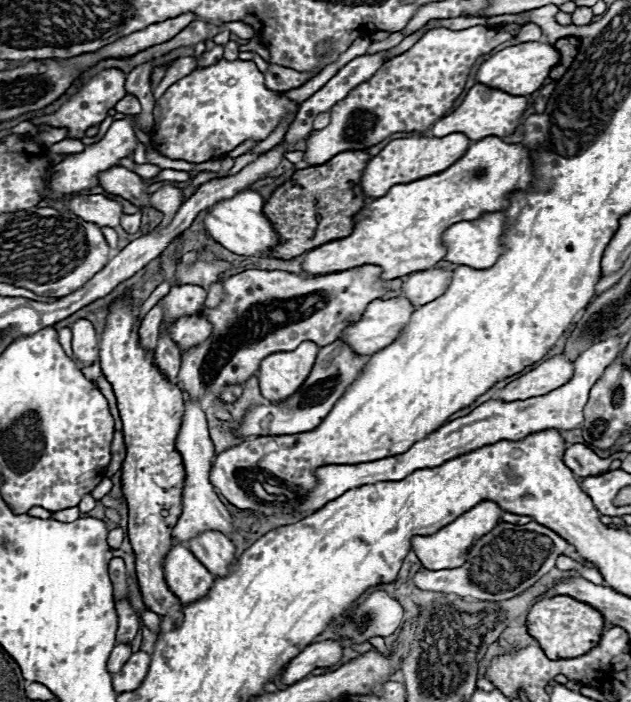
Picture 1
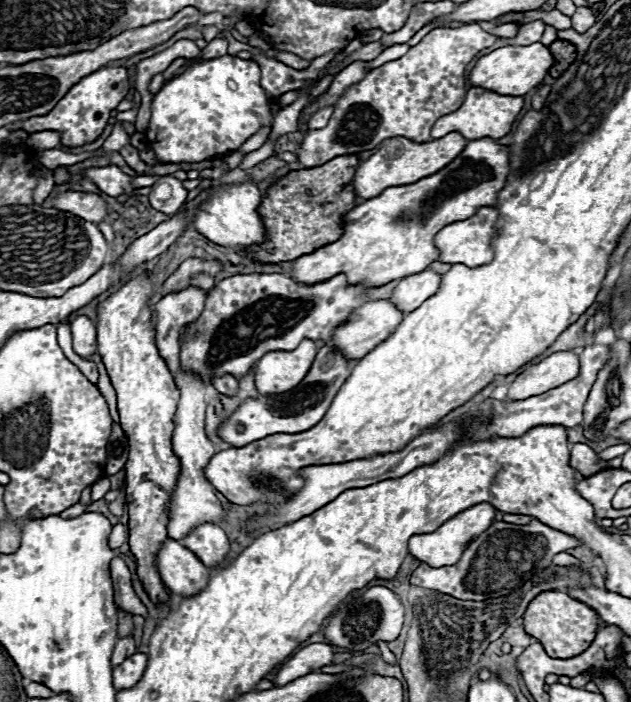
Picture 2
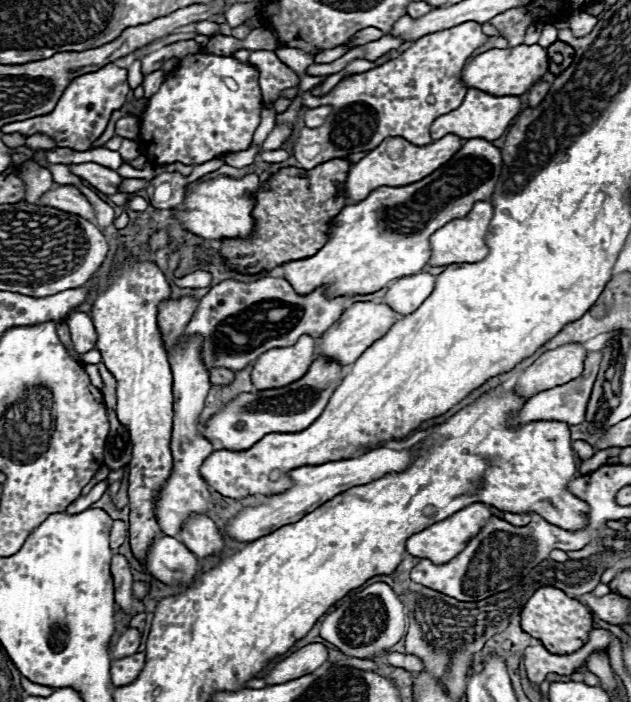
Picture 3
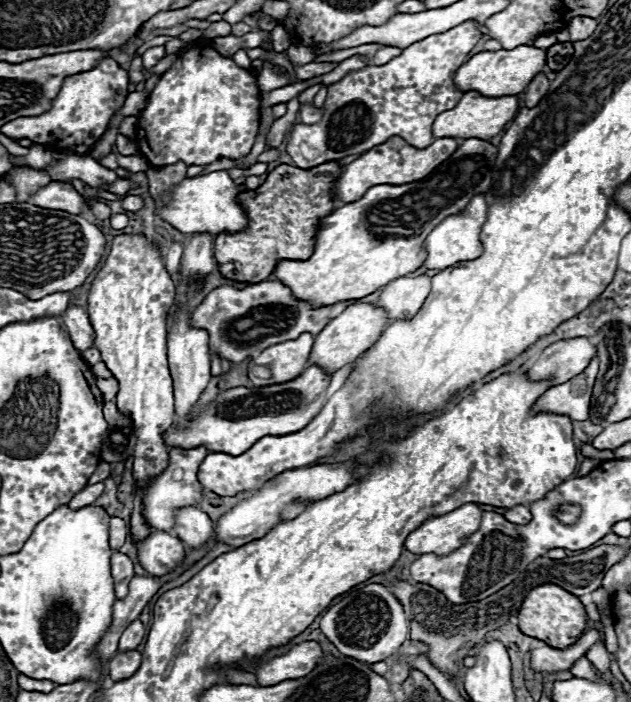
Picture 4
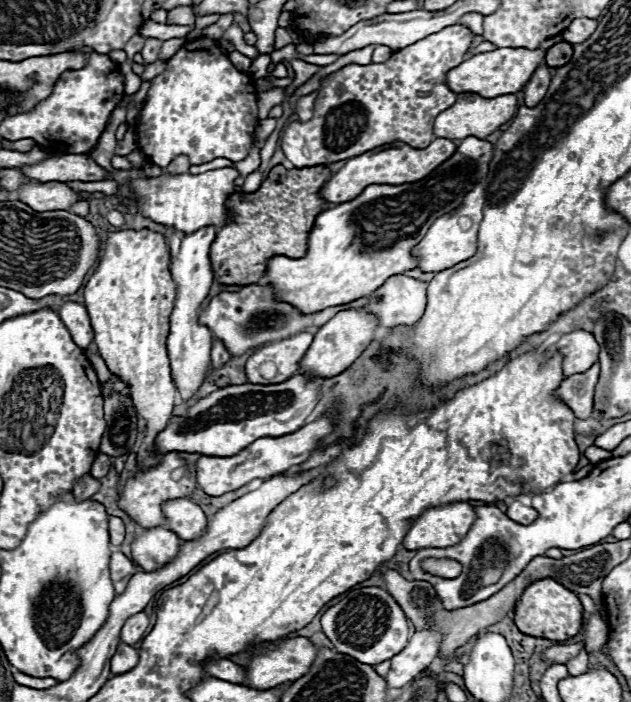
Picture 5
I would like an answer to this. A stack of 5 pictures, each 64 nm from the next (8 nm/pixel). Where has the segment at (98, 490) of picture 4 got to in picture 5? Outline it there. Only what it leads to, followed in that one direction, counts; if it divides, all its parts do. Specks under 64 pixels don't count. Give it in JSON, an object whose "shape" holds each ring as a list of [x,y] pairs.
{"shape":[[[90,474],[80,478],[74,486],[74,498],[76,500],[90,500],[100,490],[100,482],[94,480]]]}

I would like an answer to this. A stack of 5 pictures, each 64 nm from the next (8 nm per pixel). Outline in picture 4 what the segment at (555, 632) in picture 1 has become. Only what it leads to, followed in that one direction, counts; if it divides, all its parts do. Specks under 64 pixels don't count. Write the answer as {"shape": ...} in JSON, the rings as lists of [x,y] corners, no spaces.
{"shape":[[[554,584],[536,586],[534,590],[530,590],[530,594],[524,598],[522,608],[518,612],[518,626],[524,634],[538,638],[558,650],[566,650],[574,646],[580,640],[580,636],[586,632],[586,626],[588,626],[586,622],[588,622],[588,616],[582,602],[574,594]]]}

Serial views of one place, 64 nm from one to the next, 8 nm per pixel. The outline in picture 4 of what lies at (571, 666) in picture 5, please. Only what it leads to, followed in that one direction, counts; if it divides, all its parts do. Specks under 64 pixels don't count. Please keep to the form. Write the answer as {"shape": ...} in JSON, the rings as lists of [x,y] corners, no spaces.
{"shape":[[[580,658],[578,662],[574,662],[574,666],[570,668],[570,672],[578,678],[586,678],[586,680],[594,680],[594,682],[602,682],[602,676],[598,676],[598,672],[592,670],[590,662],[586,658]]]}

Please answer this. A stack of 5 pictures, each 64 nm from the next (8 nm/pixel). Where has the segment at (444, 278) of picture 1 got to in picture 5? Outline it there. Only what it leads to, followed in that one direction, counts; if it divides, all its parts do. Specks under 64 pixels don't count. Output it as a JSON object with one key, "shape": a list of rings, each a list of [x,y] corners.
{"shape":[[[404,274],[388,278],[378,290],[370,294],[366,308],[378,316],[382,328],[414,324],[426,308],[428,284]]]}

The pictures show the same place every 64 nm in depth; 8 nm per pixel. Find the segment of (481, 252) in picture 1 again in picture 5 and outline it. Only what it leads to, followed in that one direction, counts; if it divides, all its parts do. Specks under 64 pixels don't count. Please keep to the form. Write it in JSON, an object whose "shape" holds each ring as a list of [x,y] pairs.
{"shape":[[[478,184],[470,190],[470,194],[466,194],[462,206],[458,210],[452,210],[450,214],[444,214],[442,218],[438,218],[428,234],[422,238],[422,242],[414,248],[414,256],[420,258],[420,270],[424,272],[438,272],[438,270],[446,270],[450,266],[456,266],[458,262],[464,262],[466,258],[472,258],[478,252],[478,226],[482,222],[482,208],[484,208],[484,186]]]}

